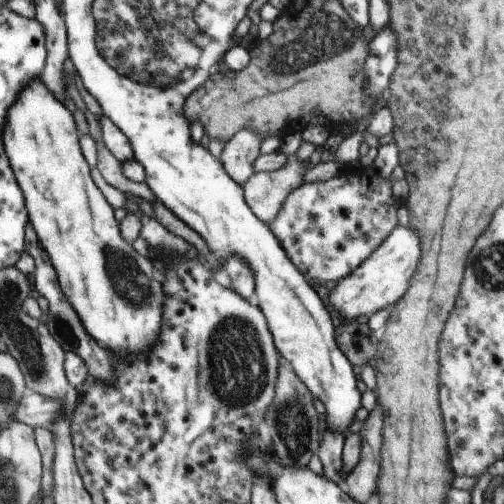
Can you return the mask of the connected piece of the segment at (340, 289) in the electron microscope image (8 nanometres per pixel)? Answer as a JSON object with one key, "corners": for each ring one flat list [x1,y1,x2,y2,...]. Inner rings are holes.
{"corners":[[397,225,381,244,351,274,329,286,329,306,339,314,344,322,356,322,360,317,385,309,404,294,409,278,415,274,419,264,421,249,417,232,407,227]]}

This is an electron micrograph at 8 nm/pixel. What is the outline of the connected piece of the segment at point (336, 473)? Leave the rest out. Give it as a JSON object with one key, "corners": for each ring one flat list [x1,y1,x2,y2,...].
{"corners":[[326,428,315,452,321,462,322,474,335,484,345,481,341,458,343,443,343,433,329,431]]}

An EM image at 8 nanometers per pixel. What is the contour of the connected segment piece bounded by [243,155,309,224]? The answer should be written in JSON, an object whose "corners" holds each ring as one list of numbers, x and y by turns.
{"corners":[[295,155,288,156,287,162,276,171,255,172,251,178,243,184,244,200,252,212,265,224,269,224,278,213,285,197,302,184,302,176,309,168,307,161,301,161]]}

